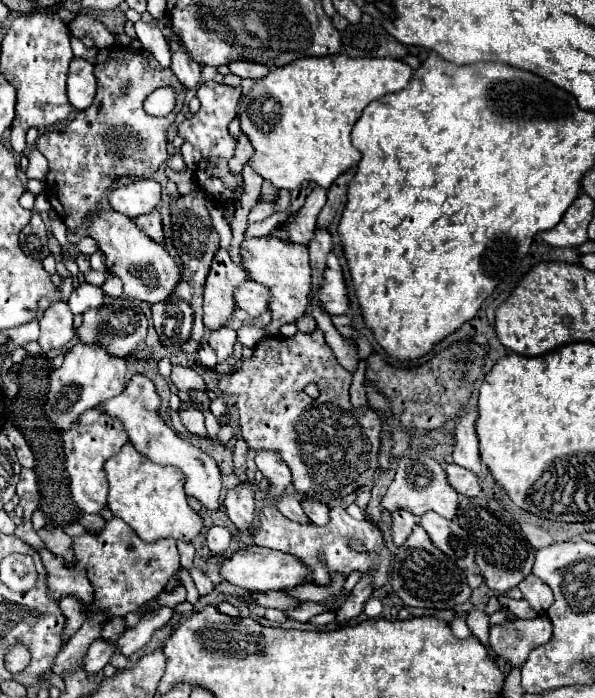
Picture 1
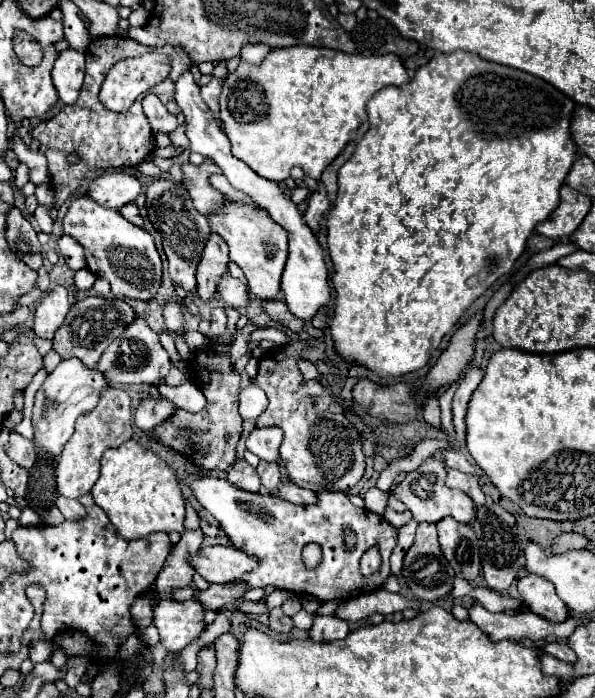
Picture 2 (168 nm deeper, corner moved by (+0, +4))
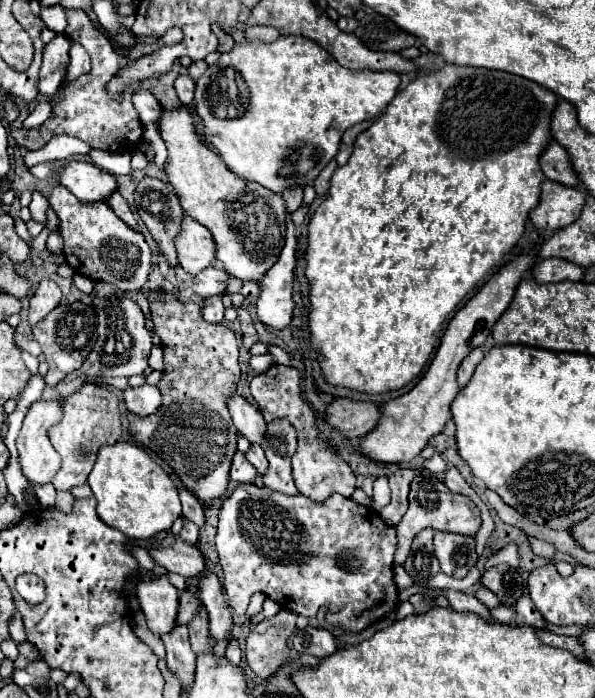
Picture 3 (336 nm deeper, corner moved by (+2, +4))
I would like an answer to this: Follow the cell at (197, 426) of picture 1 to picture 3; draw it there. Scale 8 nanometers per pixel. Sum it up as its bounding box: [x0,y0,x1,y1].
[122,384,162,418]

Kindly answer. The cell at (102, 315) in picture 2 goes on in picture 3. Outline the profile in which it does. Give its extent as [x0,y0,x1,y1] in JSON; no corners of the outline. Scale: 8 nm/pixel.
[32,302,96,386]

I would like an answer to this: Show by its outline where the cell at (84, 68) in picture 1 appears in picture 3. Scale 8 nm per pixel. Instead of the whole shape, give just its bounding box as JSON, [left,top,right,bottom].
[38,36,70,98]

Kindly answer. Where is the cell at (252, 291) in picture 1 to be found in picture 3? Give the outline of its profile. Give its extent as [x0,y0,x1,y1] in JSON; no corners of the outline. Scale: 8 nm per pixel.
[194,268,228,298]

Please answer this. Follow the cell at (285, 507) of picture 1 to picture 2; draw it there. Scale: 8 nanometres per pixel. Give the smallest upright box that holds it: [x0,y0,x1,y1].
[258,460,282,490]

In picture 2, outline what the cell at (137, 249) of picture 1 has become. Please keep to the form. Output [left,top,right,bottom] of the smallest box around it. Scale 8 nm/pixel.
[64,196,162,302]

